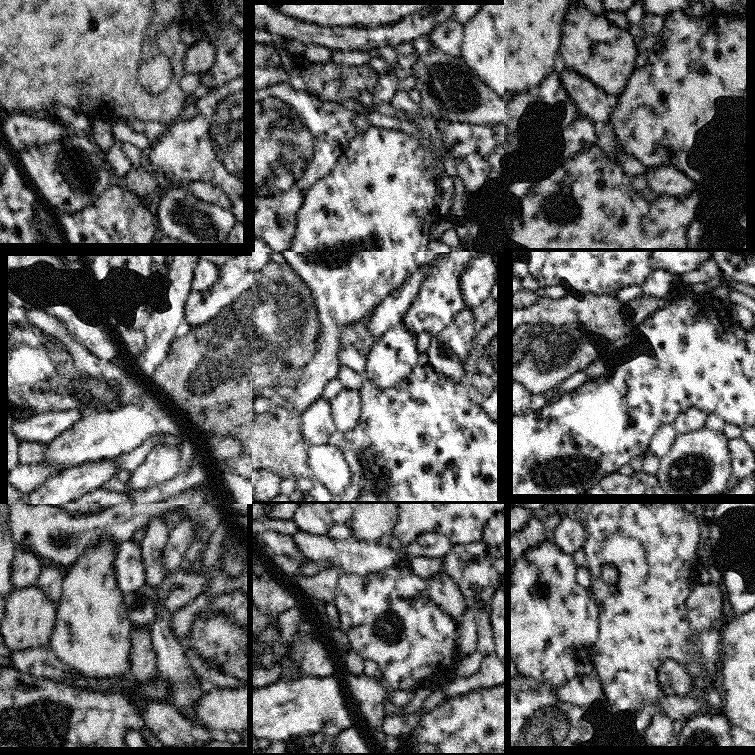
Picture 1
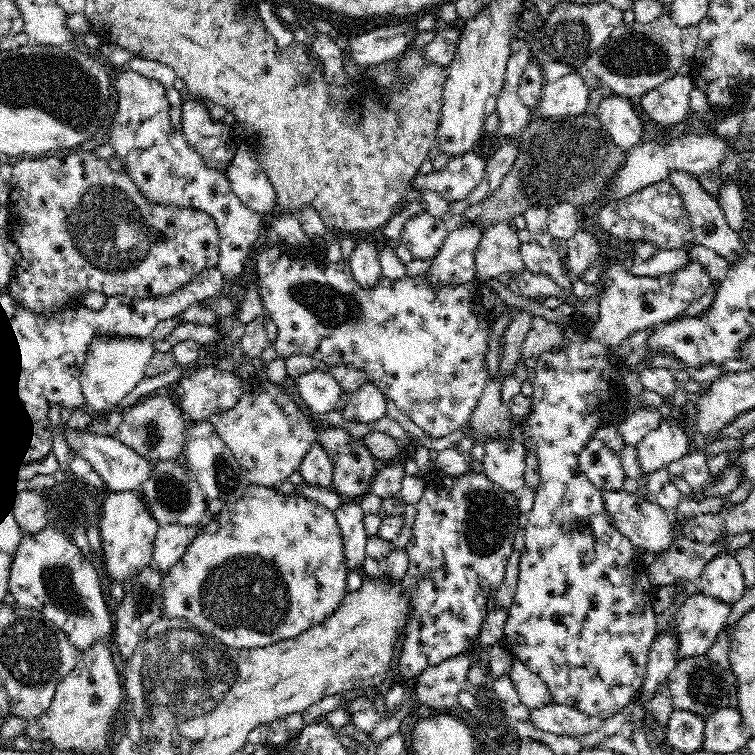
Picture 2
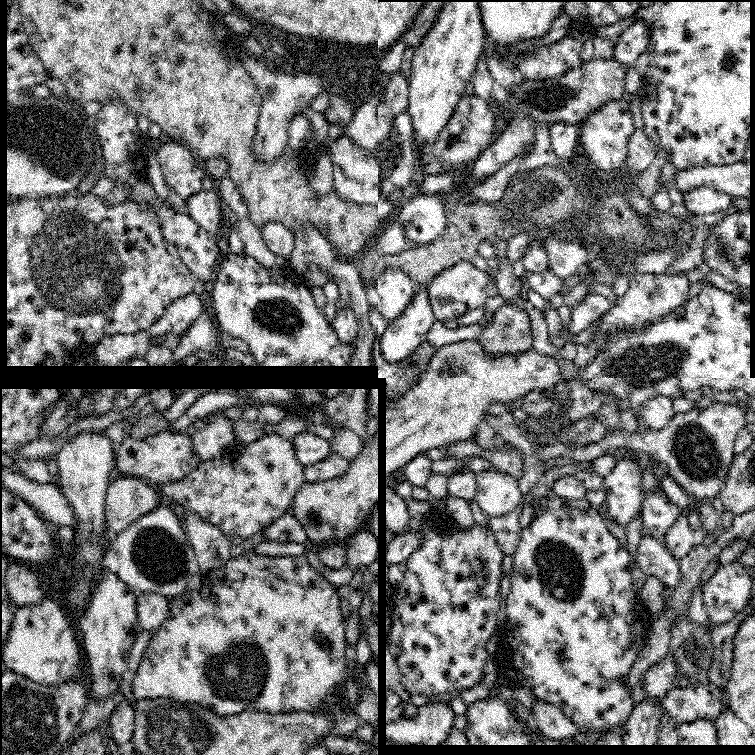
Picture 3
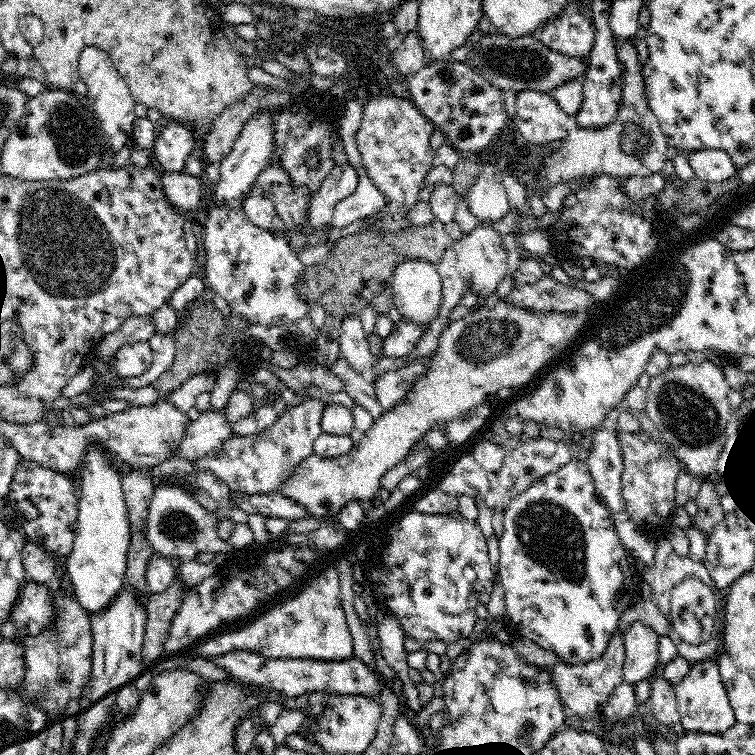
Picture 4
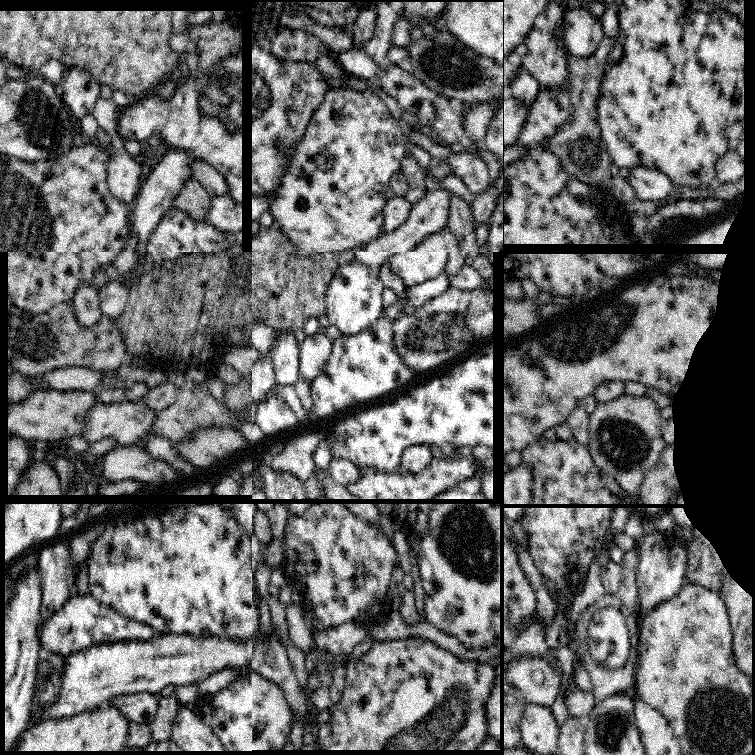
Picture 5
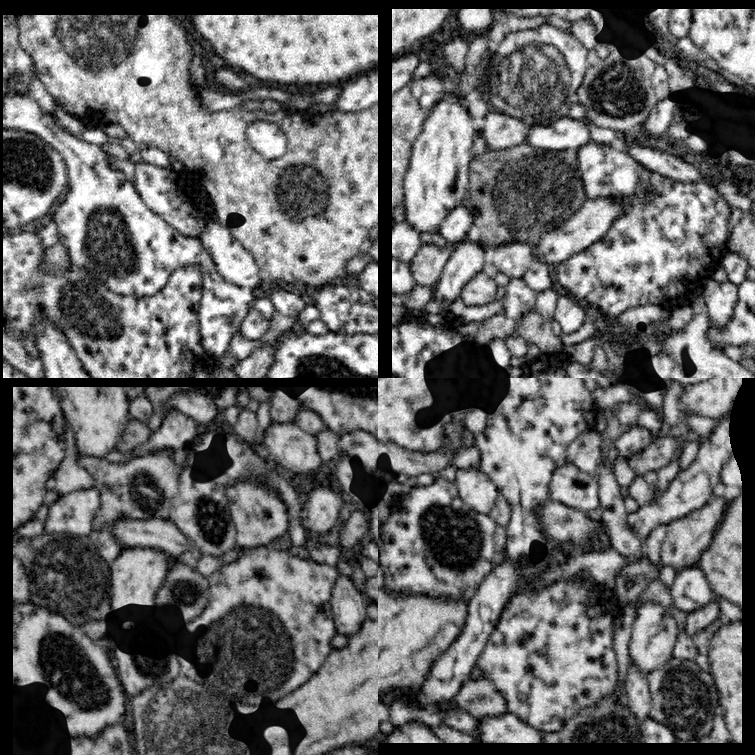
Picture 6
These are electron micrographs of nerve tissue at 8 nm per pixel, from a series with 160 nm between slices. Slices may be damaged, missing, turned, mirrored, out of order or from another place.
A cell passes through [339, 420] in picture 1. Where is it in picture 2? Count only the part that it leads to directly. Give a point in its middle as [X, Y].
[454, 266]

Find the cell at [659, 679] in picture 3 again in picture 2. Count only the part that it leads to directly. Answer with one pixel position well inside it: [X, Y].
[695, 626]

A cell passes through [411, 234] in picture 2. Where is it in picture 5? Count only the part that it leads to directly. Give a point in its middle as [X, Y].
[354, 302]

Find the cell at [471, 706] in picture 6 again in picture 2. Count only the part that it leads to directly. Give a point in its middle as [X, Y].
[534, 694]

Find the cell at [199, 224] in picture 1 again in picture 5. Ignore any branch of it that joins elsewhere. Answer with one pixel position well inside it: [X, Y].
[194, 200]

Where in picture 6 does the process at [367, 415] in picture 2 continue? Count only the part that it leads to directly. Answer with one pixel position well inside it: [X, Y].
[360, 446]

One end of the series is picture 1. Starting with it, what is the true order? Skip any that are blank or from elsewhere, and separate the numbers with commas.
1, 5, 4, 3, 2, 6

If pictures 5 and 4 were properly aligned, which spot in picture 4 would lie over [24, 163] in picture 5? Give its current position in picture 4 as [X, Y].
[72, 184]

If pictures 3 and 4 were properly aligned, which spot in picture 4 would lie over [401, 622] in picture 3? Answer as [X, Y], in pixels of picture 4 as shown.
[389, 578]

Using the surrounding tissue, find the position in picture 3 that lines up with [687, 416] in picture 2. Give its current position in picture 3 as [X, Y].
[673, 433]

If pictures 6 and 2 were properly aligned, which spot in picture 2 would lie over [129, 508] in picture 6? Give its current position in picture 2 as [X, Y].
[136, 443]

